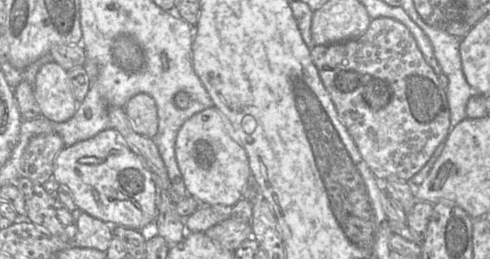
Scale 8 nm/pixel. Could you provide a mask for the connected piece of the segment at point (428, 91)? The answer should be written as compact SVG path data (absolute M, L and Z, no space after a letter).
M380 17L371 20L366 31L358 38L334 44L315 45L311 48L310 55L312 62L318 70L320 79L336 108L340 121L346 127L362 159L373 175L380 181L409 181L424 167L439 144L445 141L451 130L446 90L432 67L425 61L410 31L402 23L394 19Z

